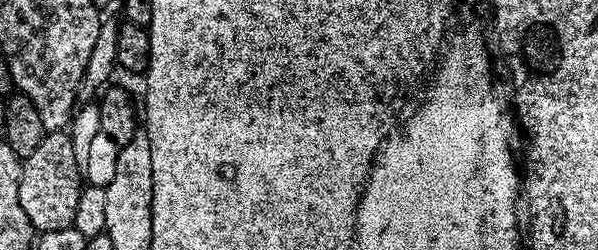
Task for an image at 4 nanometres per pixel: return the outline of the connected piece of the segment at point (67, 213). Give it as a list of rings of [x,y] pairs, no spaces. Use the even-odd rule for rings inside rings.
[[[49,132],[21,164],[19,180],[19,204],[27,212],[34,231],[62,230],[73,224],[75,208],[79,208],[79,196],[83,189],[83,170],[75,160],[73,139],[65,132]]]

